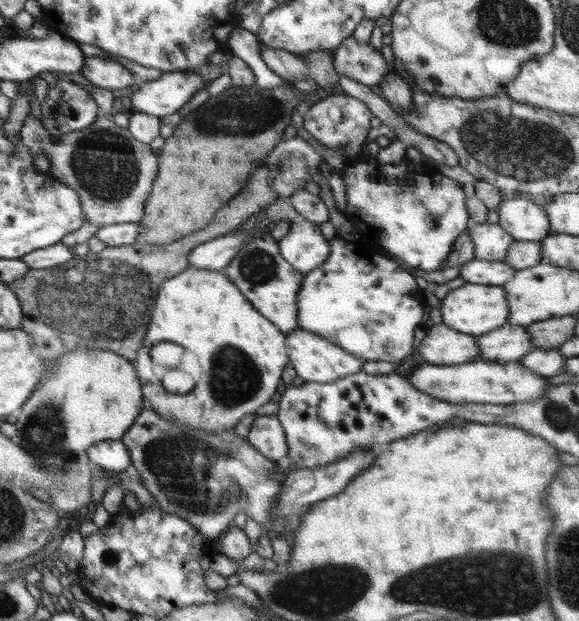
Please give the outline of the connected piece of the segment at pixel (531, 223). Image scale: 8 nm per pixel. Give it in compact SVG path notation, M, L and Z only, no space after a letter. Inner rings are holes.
M505 198L497 211L497 224L514 240L540 241L550 236L552 229L545 207L528 198Z

